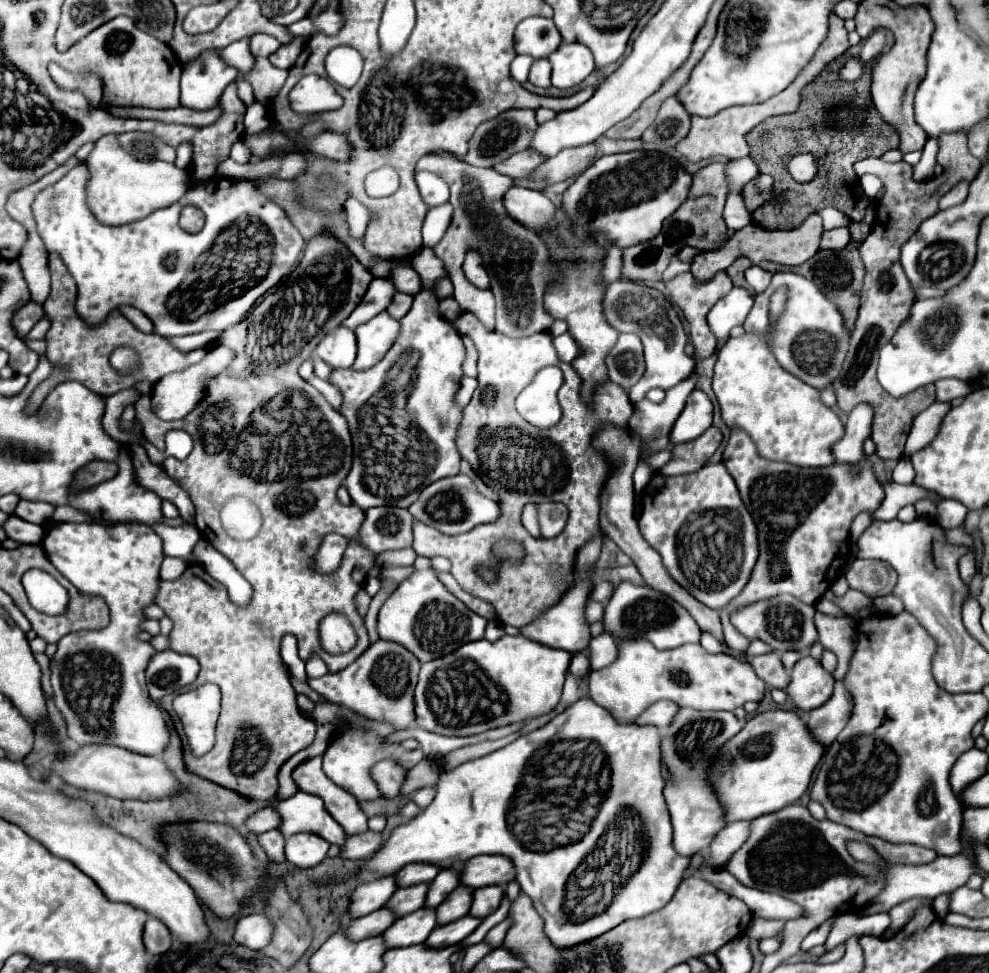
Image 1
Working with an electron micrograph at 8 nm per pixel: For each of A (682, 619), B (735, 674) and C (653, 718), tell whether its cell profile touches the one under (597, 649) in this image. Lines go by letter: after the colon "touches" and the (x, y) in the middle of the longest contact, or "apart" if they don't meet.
A: touches (610, 635)
B: touches (614, 661)
C: apart

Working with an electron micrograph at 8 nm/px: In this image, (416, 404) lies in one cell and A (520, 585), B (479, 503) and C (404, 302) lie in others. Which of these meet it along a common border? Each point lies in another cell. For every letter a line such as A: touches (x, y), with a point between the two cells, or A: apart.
A: touches (456, 435)
B: touches (430, 485)
C: touches (409, 309)

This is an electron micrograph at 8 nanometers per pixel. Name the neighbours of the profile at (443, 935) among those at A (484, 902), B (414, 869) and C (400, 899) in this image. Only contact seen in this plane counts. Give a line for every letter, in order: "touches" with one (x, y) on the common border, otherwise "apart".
A: touches (475, 916)
B: apart
C: apart

